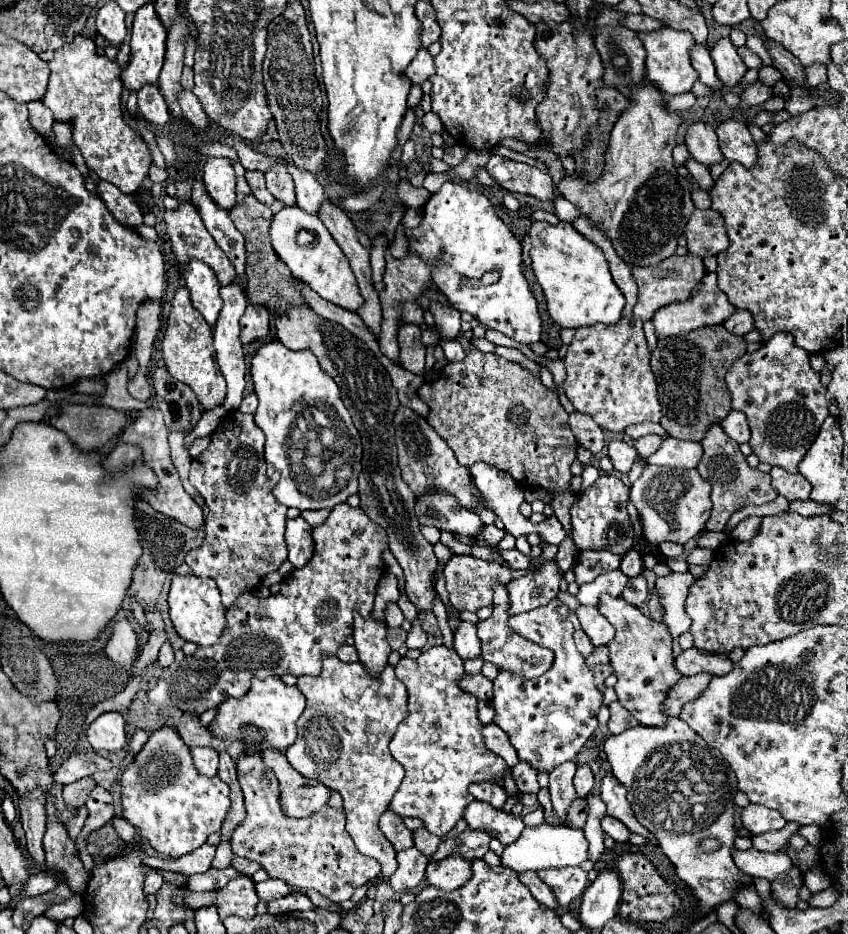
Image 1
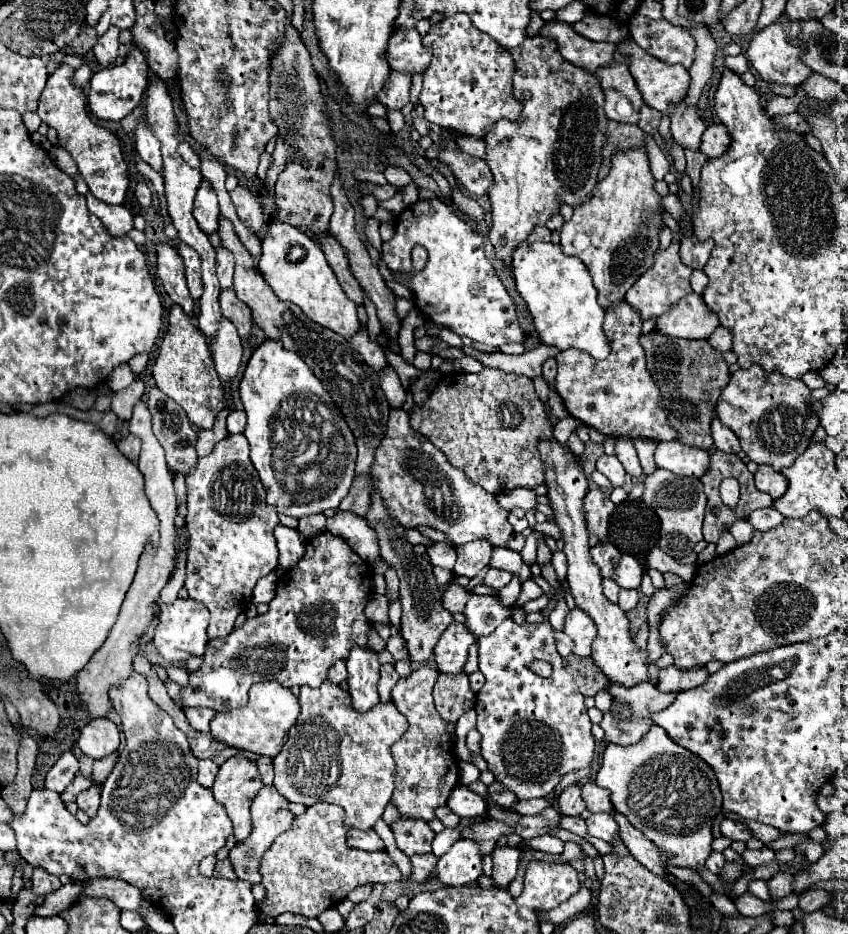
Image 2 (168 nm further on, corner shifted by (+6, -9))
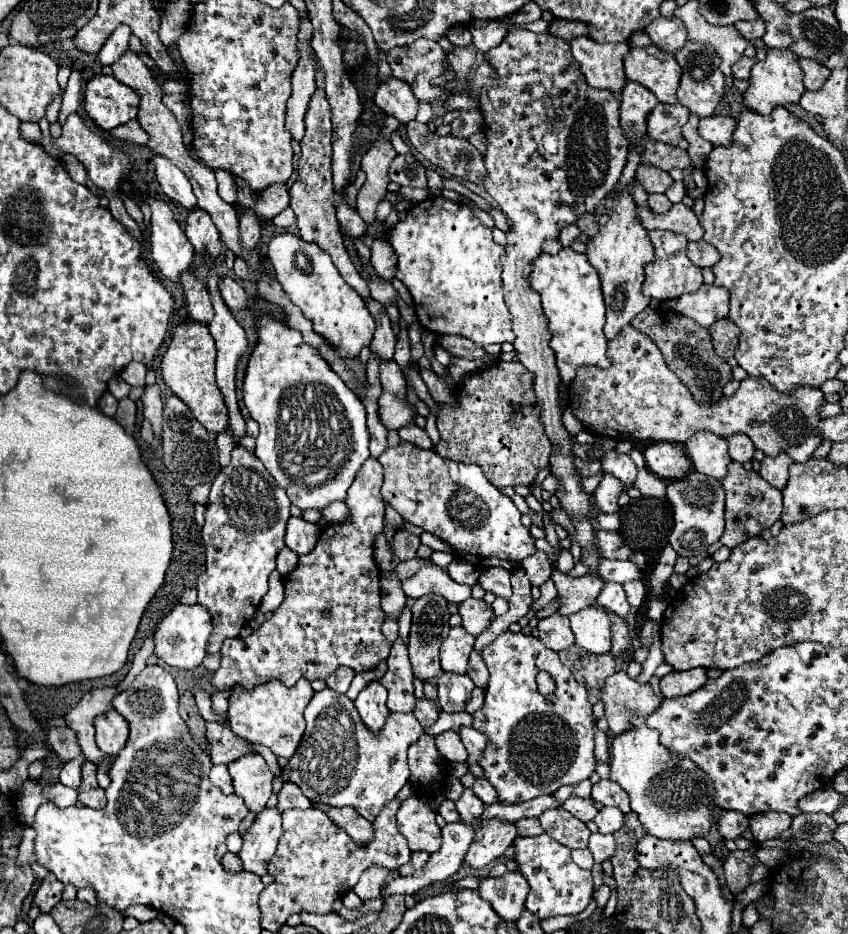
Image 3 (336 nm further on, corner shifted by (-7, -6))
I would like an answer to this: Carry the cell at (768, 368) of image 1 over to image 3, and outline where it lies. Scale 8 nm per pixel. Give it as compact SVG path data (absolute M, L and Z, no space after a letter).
M626 325L610 341L608 357L612 359L608 369L584 365L568 387L574 415L582 421L584 429L596 437L684 443L696 431L710 431L718 437L744 433L764 455L776 457L784 451L792 461L800 463L810 459L814 449L822 443L816 427L822 421L820 409L826 401L818 387L798 387L798 391L782 395L774 391L766 379L746 377L732 397L722 397L710 409L692 399L690 391L664 363L656 343L636 327Z

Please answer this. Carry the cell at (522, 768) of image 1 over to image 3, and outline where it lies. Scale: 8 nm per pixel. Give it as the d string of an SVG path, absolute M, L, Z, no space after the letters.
M478 777L476 779L476 783L474 783L474 793L486 803L486 805L490 805L490 803L494 803L496 801L496 797L498 797L498 793L494 791L494 787L490 785L490 781L488 779L482 779L482 777Z

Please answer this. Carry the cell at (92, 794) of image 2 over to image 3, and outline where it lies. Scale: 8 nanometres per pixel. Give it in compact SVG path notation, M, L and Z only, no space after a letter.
M100 787L82 791L78 795L78 799L80 799L80 803L84 803L86 807L92 807L92 809L102 809L106 805L106 795L104 795L104 789L100 789Z

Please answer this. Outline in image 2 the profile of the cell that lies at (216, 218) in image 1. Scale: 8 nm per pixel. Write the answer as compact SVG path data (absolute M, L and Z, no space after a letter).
M217 248L217 278L221 288L231 288L233 286L233 254L229 254L229 250L225 248Z

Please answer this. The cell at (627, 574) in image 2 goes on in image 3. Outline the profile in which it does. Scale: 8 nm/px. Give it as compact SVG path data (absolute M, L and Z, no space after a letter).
M604 559L604 561L600 561L600 573L602 573L602 579L618 581L618 583L642 579L642 567L638 563L632 563L630 559L626 559L626 561Z

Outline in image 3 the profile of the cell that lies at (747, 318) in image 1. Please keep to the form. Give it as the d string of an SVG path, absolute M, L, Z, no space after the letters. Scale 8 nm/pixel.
M722 319L720 323L714 323L708 331L712 335L712 343L714 343L716 353L722 359L734 357L736 347L738 347L738 327L730 319Z

